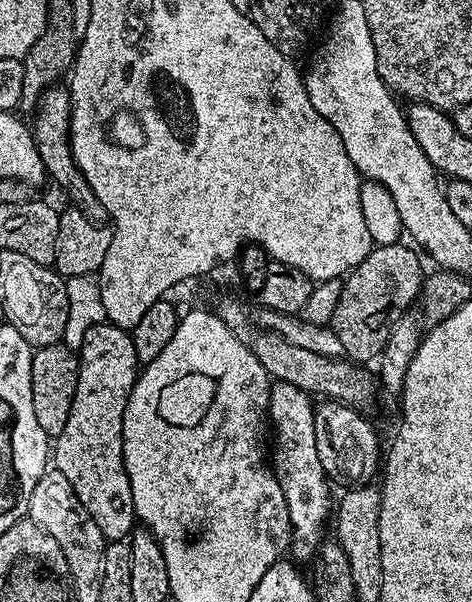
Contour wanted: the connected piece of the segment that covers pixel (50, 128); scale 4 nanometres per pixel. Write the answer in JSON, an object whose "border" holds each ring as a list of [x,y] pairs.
{"border":[[[56,83],[41,95],[33,110],[33,132],[35,143],[39,147],[39,154],[43,160],[43,167],[48,178],[51,177],[67,192],[67,197],[74,208],[79,209],[93,220],[102,222],[107,217],[105,207],[97,199],[89,187],[89,183],[81,175],[81,171],[75,166],[75,160],[71,154],[71,94],[62,84]]]}

